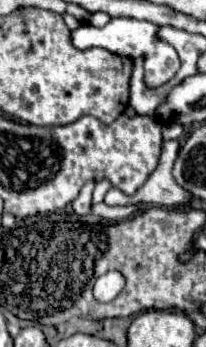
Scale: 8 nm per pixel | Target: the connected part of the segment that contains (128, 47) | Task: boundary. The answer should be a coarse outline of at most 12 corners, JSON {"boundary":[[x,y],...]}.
{"boundary":[[111,18],[71,30],[79,50],[145,58],[145,86],[167,84],[181,62],[147,20]]}

